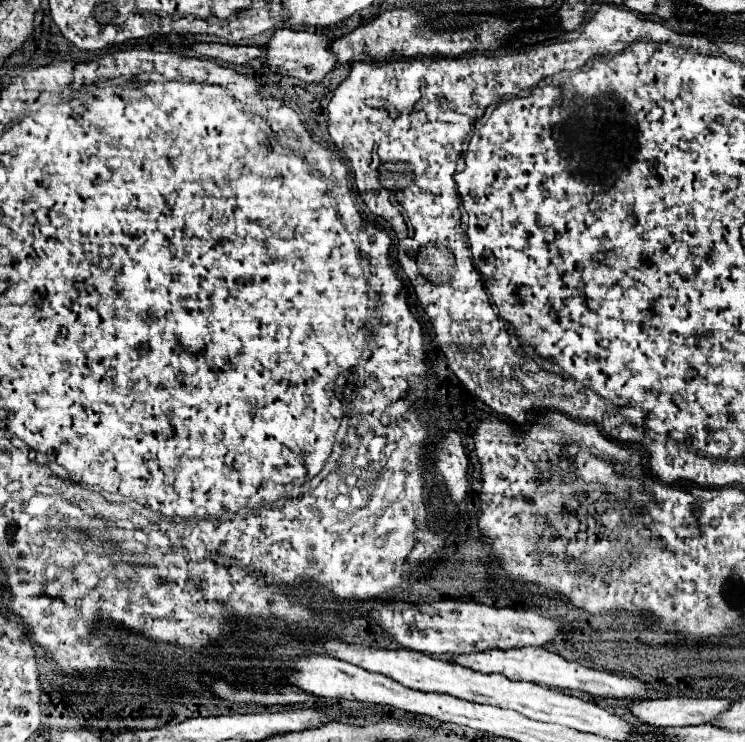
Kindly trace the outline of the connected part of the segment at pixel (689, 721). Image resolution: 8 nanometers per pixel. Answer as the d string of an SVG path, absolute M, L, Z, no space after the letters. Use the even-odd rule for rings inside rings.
M645 698L635 700L627 706L627 710L637 718L639 724L649 726L697 726L707 724L713 716L719 716L729 708L729 700L725 698Z

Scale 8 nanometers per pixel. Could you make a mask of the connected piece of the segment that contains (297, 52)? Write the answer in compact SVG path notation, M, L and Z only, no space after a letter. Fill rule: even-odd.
M277 28L275 34L269 38L269 42L265 44L265 58L267 64L273 72L283 74L283 76L291 76L297 78L301 82L321 82L325 78L327 72L333 70L335 66L335 56L333 52L327 50L327 38L319 36L319 34L309 34L309 32L295 32L289 28Z

